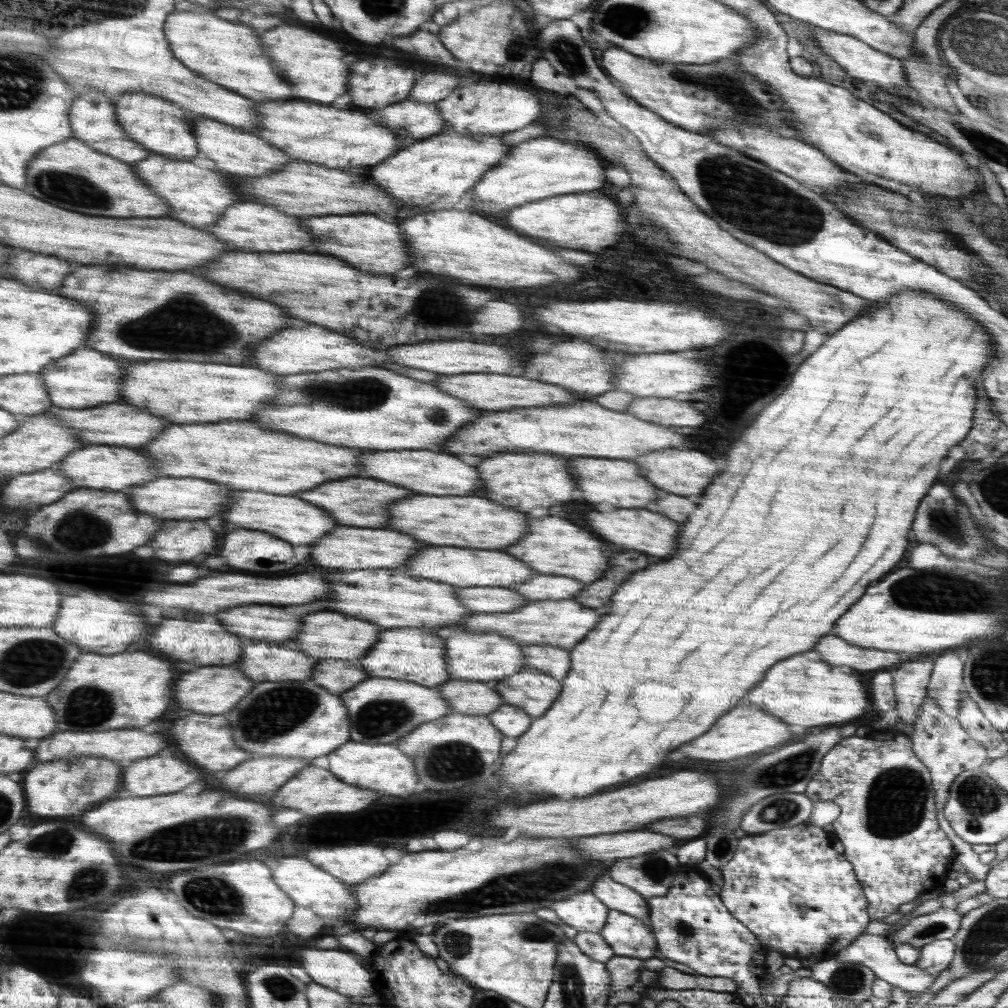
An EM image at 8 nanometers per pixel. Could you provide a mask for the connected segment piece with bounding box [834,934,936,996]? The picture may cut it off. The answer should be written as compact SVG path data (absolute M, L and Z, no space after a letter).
M860 934L855 942L850 943L844 950L838 951L834 957L838 958L840 962L860 962L868 969L872 969L877 979L885 980L893 988L900 988L904 992L917 996L926 992L932 986L936 977L928 971L900 961L895 952L895 945L885 935Z

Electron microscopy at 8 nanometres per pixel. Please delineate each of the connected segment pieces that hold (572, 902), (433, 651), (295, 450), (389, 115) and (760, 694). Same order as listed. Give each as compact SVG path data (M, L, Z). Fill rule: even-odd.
M580 892L572 898L557 900L551 909L577 931L596 933L604 930L610 911L609 905L598 900L592 892Z
M396 628L382 632L378 648L372 648L370 656L366 656L360 664L366 664L366 672L370 672L370 676L414 681L426 687L434 687L442 686L450 680L446 662L446 644L442 637L418 628Z
M254 422L172 426L164 436L148 444L146 450L158 460L158 468L164 476L198 476L234 488L264 490L270 494L298 494L324 482L360 476L362 456L370 452L322 444L288 432L260 430Z
M404 99L384 108L384 112L378 114L378 120L393 129L398 136L402 136L402 140L406 138L406 134L416 140L420 140L422 136L432 136L432 132L438 134L444 124L436 103L412 99Z
M802 654L802 656L792 656L790 660L782 660L782 664L776 664L774 668L770 668L770 676L766 676L766 680L762 680L762 684L758 684L758 688L754 688L750 696L746 696L746 702L758 704L760 708L786 720L788 724L800 724L808 728L808 726L842 724L842 722L858 718L860 714L864 714L868 706L868 690L864 682L858 678L858 674L854 674L852 670L846 672L844 668L830 666L826 662L814 662Z

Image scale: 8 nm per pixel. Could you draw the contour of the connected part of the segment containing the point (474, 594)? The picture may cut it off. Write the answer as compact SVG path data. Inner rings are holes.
M460 588L458 598L472 612L512 612L530 602L510 588Z

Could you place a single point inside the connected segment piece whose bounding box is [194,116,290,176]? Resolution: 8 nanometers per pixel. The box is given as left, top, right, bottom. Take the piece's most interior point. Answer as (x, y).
(235, 151)

